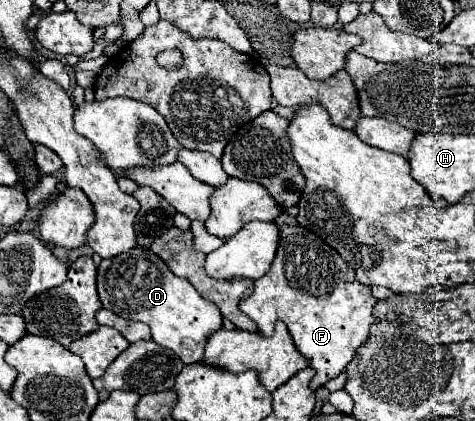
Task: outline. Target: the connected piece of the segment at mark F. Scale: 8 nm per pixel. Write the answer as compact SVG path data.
M283 224L271 270L253 282L253 294L241 302L241 310L251 316L263 336L273 334L277 320L287 324L297 350L317 372L311 380L311 388L317 390L327 380L339 376L355 350L367 340L369 326L375 322L371 312L375 302L371 288L355 280L355 272L337 250L299 224Z

